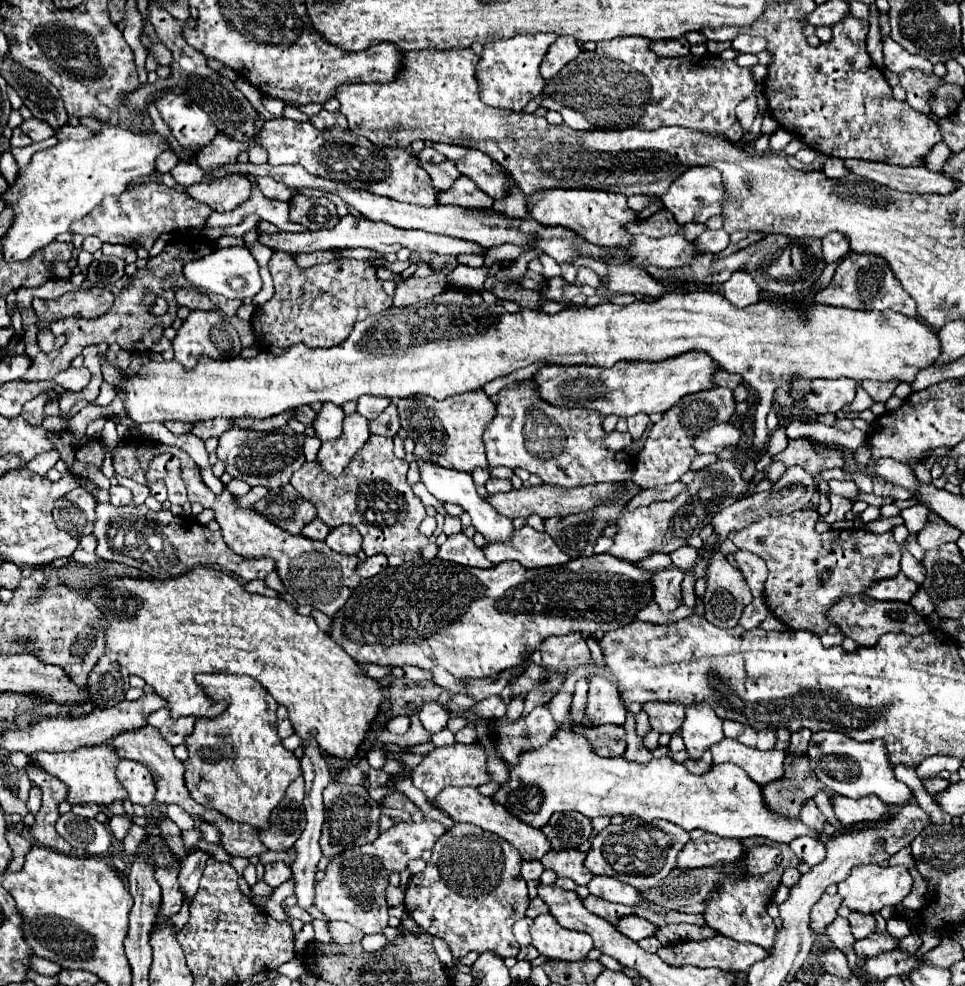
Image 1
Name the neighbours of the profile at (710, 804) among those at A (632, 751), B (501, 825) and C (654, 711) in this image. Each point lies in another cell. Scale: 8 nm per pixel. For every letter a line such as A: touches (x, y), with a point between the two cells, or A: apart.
A: touches (637, 762)
B: touches (514, 814)
C: apart

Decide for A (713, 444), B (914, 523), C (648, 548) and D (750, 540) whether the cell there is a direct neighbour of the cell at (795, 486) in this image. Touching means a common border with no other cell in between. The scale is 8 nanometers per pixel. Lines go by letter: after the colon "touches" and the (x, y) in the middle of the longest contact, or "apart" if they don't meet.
A: apart
B: apart
C: touches (720, 508)
D: touches (770, 516)

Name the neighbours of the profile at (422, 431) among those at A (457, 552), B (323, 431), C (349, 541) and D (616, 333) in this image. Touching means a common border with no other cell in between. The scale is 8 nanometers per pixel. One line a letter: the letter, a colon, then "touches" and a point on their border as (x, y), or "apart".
A: apart
B: apart
C: apart
D: touches (438, 399)

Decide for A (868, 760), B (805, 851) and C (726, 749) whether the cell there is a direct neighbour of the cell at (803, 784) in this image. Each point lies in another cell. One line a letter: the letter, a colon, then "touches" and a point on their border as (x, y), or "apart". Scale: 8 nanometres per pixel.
A: touches (814, 772)
B: apart
C: touches (783, 772)

